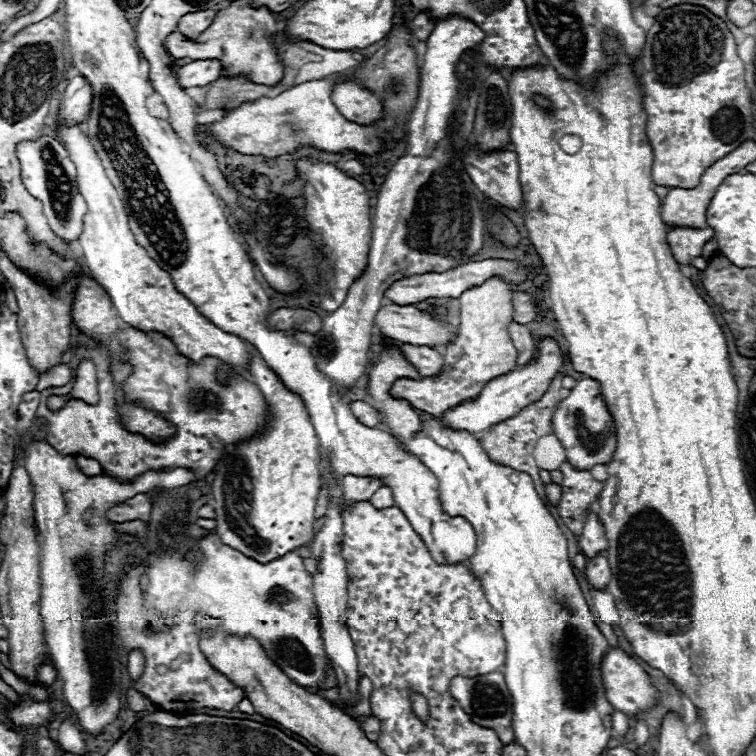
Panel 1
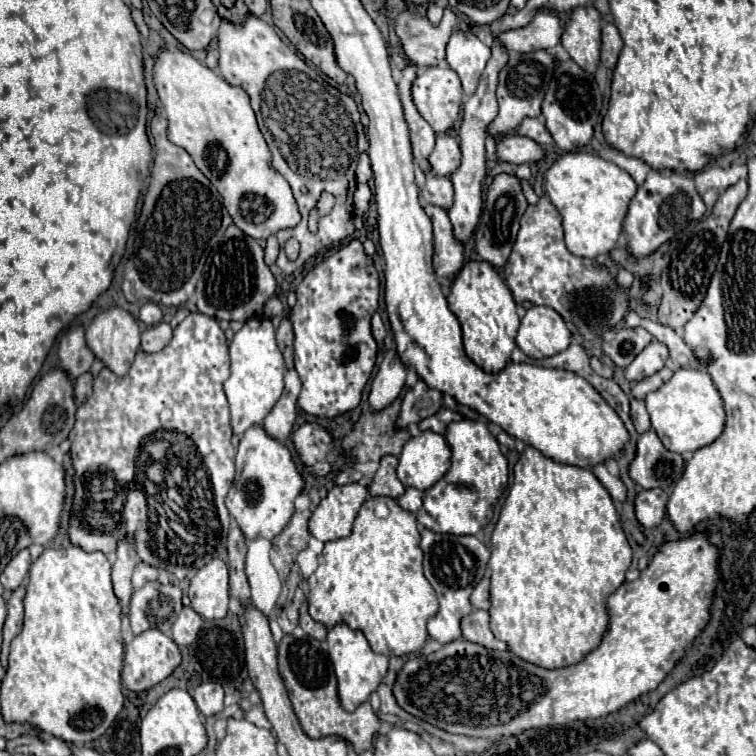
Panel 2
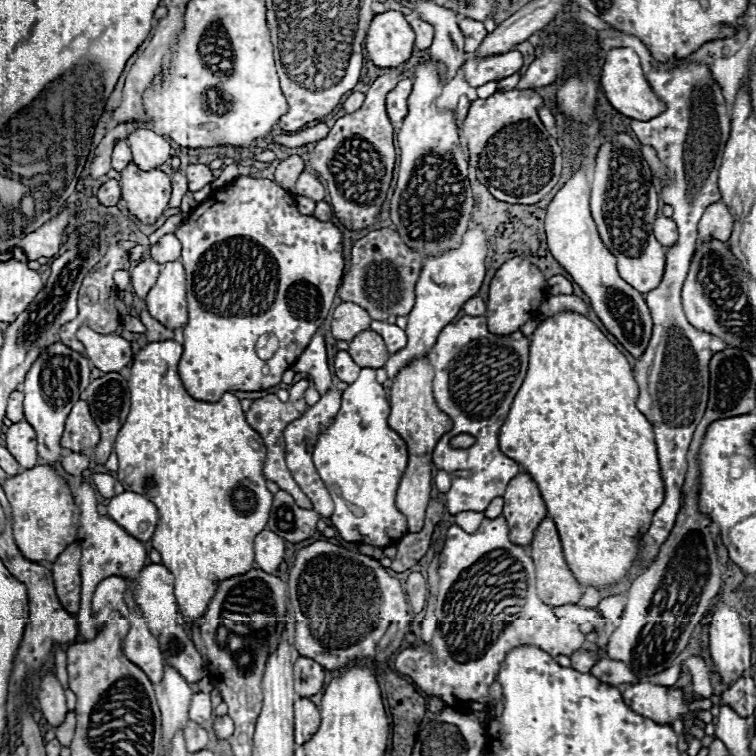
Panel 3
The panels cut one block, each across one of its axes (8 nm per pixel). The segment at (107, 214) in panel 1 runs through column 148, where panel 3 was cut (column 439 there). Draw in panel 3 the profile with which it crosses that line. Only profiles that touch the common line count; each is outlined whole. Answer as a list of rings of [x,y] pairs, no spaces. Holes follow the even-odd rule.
[[[470,224],[468,232],[464,234],[462,246],[458,250],[450,250],[442,256],[436,258],[426,258],[424,268],[420,272],[420,280],[416,284],[416,304],[412,308],[412,312],[408,314],[408,344],[406,348],[398,350],[396,354],[392,354],[386,362],[386,372],[388,378],[396,378],[398,372],[412,364],[418,358],[428,356],[428,352],[432,350],[432,346],[436,344],[436,338],[440,334],[440,330],[450,324],[458,312],[462,310],[464,302],[470,300],[482,286],[484,280],[484,258],[486,258],[486,238],[482,232],[480,224]]]

